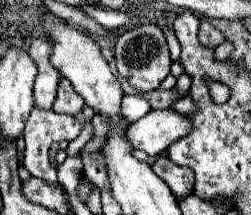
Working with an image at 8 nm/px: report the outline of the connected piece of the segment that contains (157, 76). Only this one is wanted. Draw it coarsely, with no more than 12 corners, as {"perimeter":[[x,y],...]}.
{"perimeter":[[155,24],[127,30],[117,68],[139,92],[157,90],[171,58]]}

